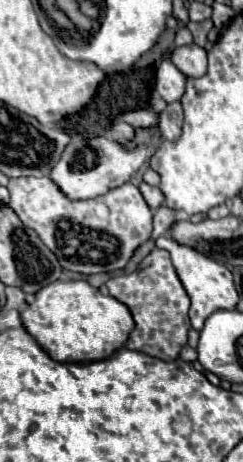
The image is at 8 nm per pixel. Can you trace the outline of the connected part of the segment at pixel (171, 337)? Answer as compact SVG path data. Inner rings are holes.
M155 248L147 258L141 260L139 272L109 278L105 282L105 286L113 298L117 298L119 302L123 302L129 308L129 312L133 316L135 328L127 340L127 348L141 350L141 352L161 358L161 360L175 360L179 356L181 348L187 344L189 296L187 296L181 280L177 278L169 252ZM169 304L173 304L173 306L169 308Z

